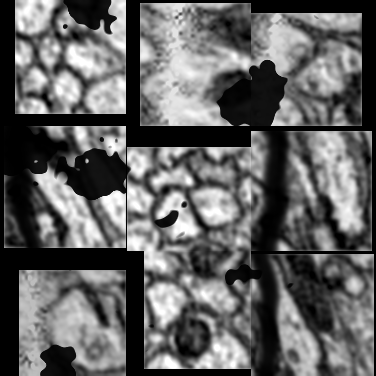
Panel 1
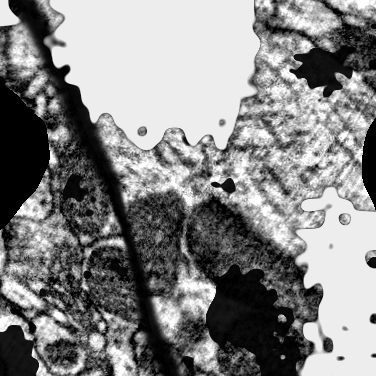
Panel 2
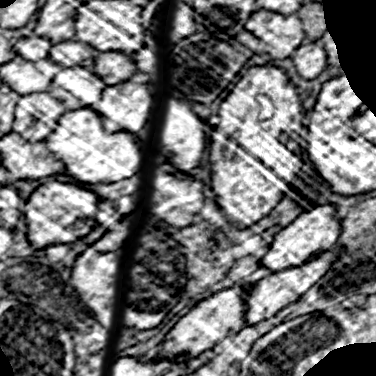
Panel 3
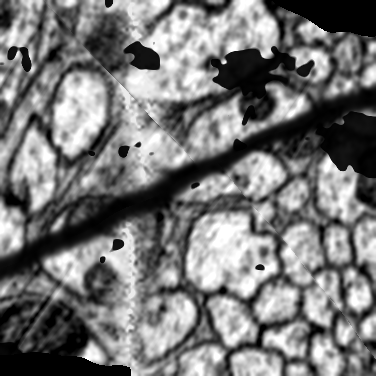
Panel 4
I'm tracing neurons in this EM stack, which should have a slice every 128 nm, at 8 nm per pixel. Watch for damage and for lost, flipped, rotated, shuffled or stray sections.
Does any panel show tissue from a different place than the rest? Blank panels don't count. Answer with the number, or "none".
2

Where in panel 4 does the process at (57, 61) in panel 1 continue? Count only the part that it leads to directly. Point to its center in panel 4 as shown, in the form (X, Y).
(358, 289)

